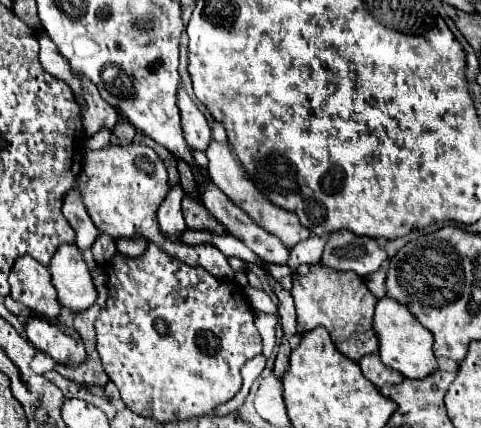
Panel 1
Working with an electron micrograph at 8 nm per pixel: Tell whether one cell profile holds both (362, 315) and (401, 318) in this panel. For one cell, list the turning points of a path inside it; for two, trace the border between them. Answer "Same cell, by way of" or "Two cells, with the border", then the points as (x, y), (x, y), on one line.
Two cells, with the border (377, 300), (372, 324), (373, 331), (375, 332), (376, 338), (378, 339), (377, 353)

